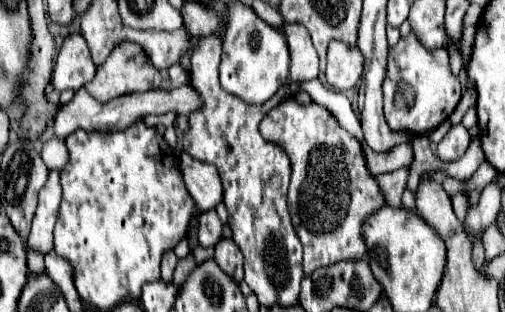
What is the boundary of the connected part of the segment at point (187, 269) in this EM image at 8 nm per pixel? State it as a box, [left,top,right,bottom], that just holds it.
[174,257,194,287]

